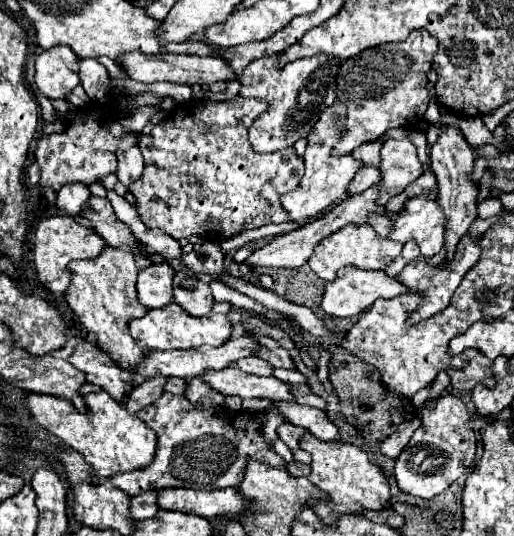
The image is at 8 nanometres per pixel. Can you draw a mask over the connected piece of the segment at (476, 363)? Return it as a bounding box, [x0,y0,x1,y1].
[446,348,494,392]

